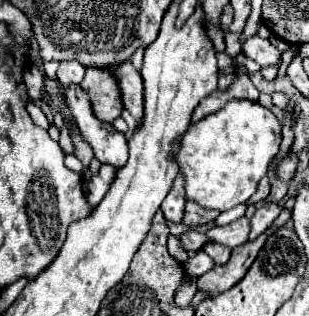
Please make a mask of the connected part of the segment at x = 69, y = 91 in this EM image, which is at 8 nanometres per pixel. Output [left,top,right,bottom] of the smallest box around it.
[44,62,127,168]

